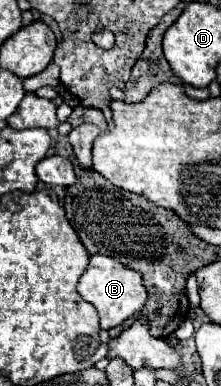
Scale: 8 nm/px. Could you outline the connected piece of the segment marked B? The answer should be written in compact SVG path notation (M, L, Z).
M104 254L90 256L90 264L78 282L78 292L82 294L84 300L88 300L90 304L96 306L96 310L100 314L102 330L110 330L110 328L126 322L136 312L140 312L148 300L148 292L142 284L142 276Z

